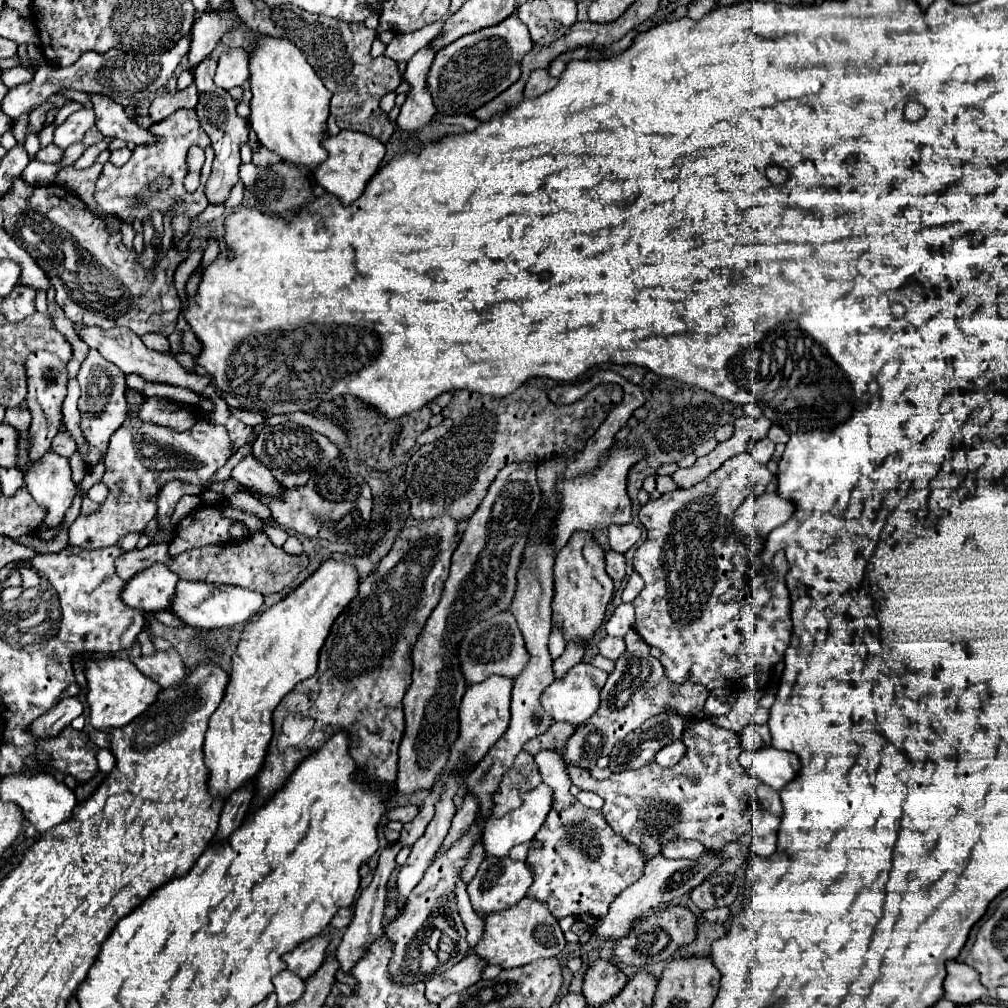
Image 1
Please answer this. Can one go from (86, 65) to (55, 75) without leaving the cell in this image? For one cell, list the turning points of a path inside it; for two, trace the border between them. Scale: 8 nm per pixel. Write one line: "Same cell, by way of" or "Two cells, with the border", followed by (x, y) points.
Same cell, by way of (71, 72)

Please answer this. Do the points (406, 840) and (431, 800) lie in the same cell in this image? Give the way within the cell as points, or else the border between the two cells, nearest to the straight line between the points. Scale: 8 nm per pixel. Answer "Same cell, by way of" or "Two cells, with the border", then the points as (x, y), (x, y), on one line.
Same cell, by way of (408, 840)

